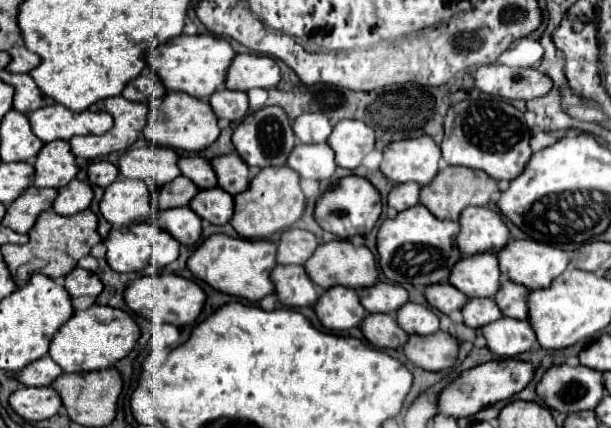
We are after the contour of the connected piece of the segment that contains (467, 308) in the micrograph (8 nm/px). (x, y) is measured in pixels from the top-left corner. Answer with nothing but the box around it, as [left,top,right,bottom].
[460,299,502,329]

